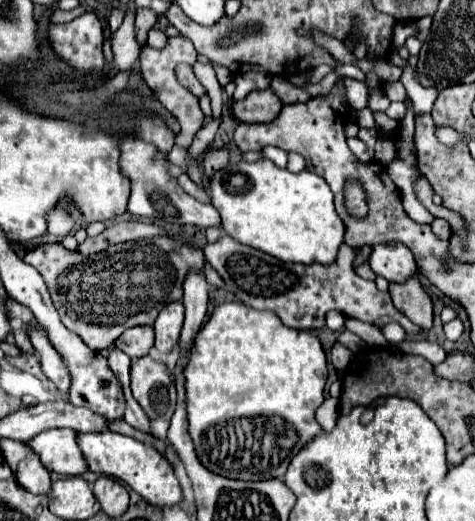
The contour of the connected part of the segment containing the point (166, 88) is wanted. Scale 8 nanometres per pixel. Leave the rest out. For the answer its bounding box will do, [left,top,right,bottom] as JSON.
[140,37,204,147]

